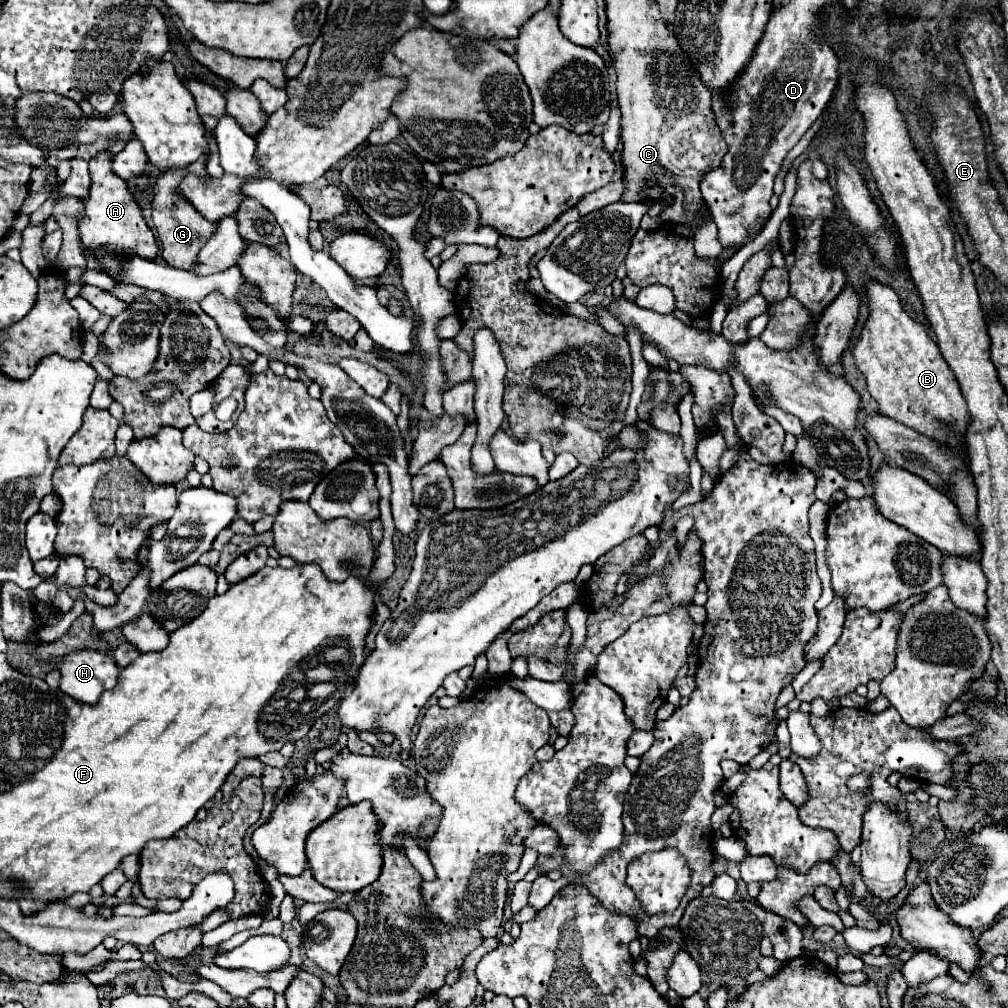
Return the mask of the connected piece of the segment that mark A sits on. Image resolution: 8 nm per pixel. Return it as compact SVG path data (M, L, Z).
M100 151L96 157L90 159L90 177L92 187L90 195L86 197L86 215L80 219L80 239L86 247L98 247L104 245L114 255L132 251L144 259L154 259L158 253L158 243L154 239L154 233L144 221L142 207L138 205L138 199L134 191L130 191L128 183L124 179L118 179L110 167L110 159L114 159L114 153Z

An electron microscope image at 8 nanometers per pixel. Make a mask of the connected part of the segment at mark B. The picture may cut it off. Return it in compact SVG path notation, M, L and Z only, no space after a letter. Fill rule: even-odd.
M868 279L868 281L866 281L866 285L864 285L864 295L866 295L866 301L868 301L868 319L866 319L866 323L864 323L864 327L862 327L862 333L860 333L860 337L858 337L858 341L856 341L856 345L854 345L854 349L852 349L852 357L854 357L854 363L856 363L858 371L866 377L868 391L870 391L870 395L878 401L880 413L884 413L884 415L888 415L888 417L892 417L892 419L896 419L896 421L904 423L906 427L912 427L914 431L918 431L918 433L922 433L922 435L926 435L926 437L930 437L930 439L936 439L936 441L946 441L946 443L954 445L956 437L964 437L964 433L966 433L966 425L968 425L968 421L970 421L970 415L968 415L968 409L966 409L964 397L962 397L962 393L960 393L958 381L954 379L954 373L950 371L948 363L942 359L942 353L940 353L938 345L936 345L936 343L934 343L934 339L926 333L926 329L924 329L920 323L916 323L916 321L914 321L914 319L912 319L912 317L910 317L910 315L902 309L900 299L898 299L898 295L896 295L896 291L894 291L892 287L882 285L882 283L878 283L876 279ZM946 423L950 423L950 425L954 427L954 435L956 435L956 437L954 437L954 435L948 435L948 433L944 431L944 425L946 425Z

